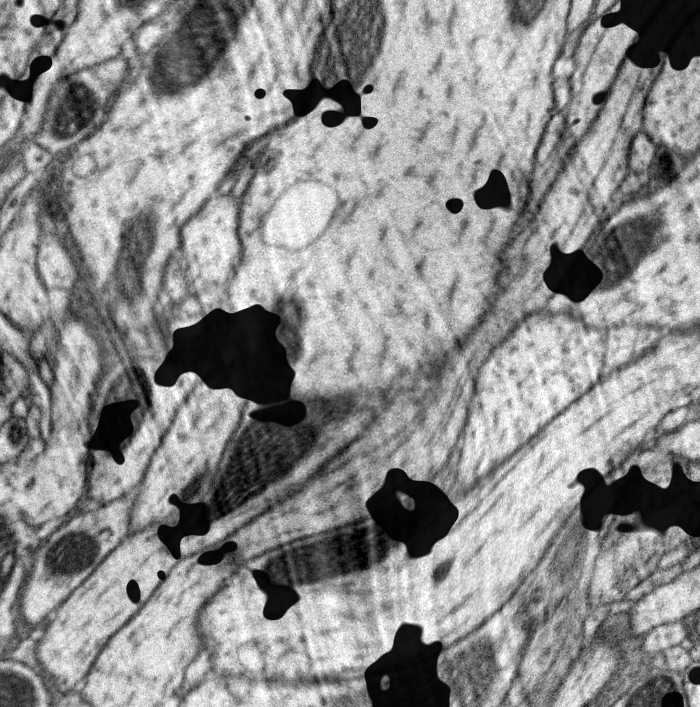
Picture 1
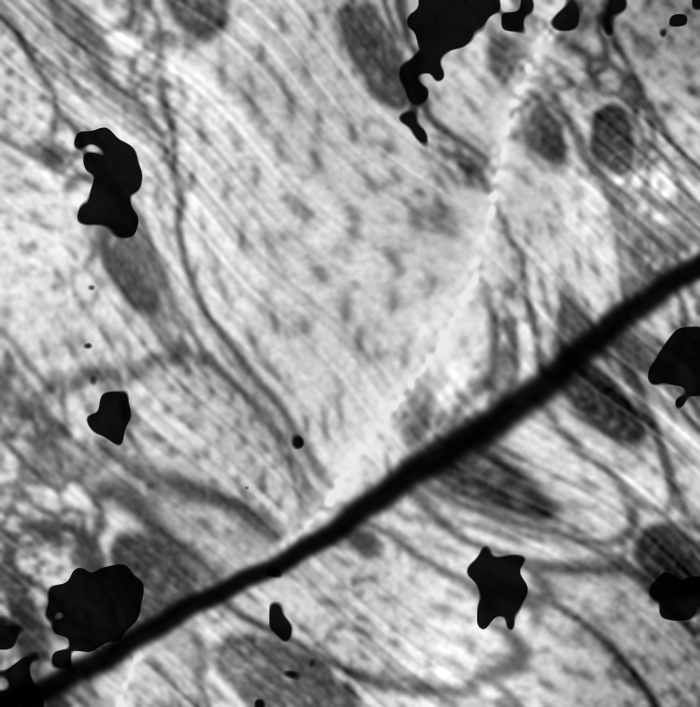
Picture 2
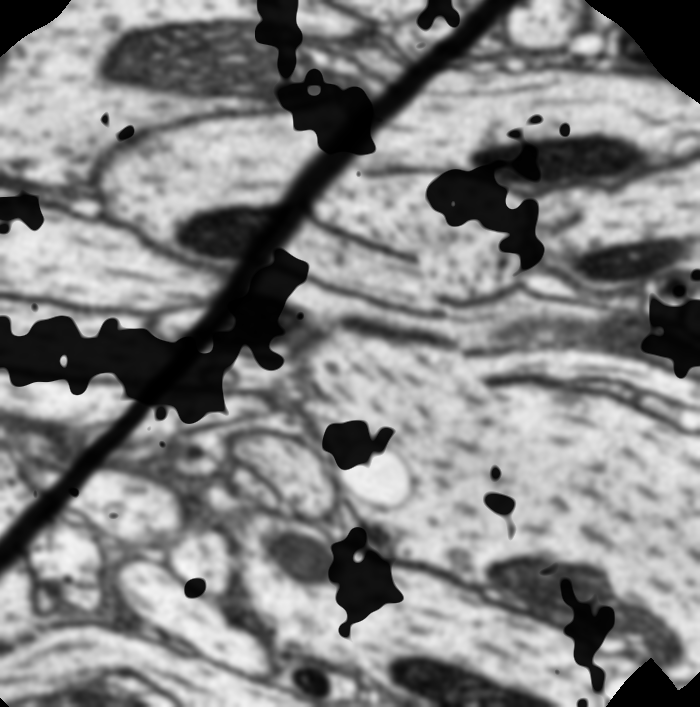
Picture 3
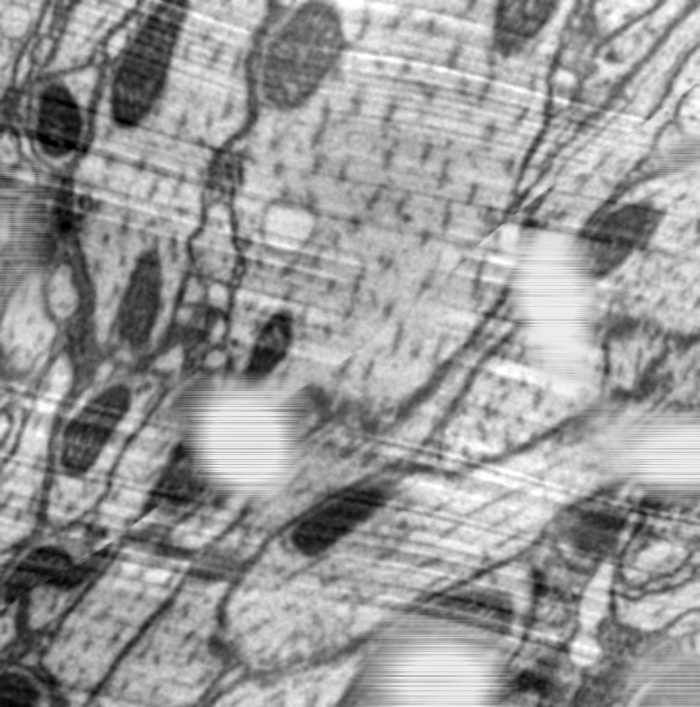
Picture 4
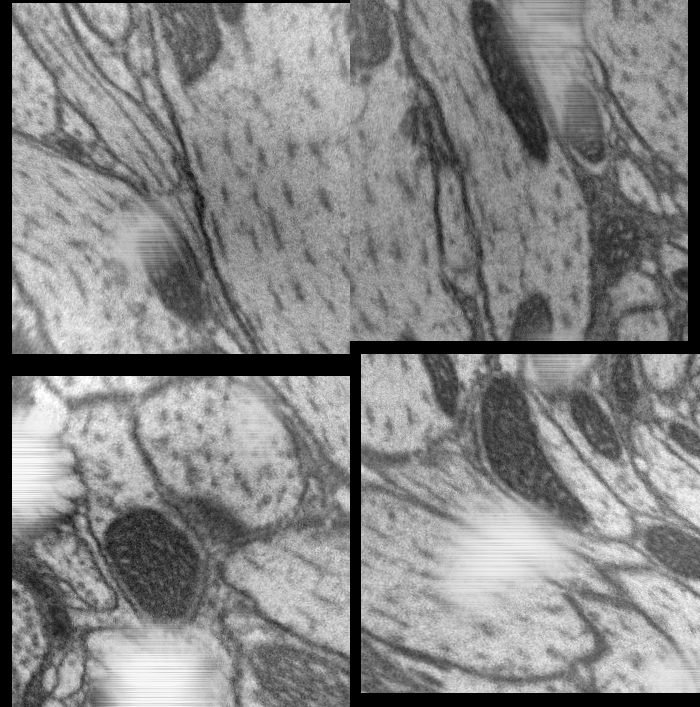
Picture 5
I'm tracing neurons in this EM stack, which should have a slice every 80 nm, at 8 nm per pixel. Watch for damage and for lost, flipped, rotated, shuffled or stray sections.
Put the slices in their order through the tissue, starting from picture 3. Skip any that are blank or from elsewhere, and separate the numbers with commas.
3, 1, 4, 2, 5

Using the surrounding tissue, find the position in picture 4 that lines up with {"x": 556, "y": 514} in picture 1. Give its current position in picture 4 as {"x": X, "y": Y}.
{"x": 570, "y": 507}

